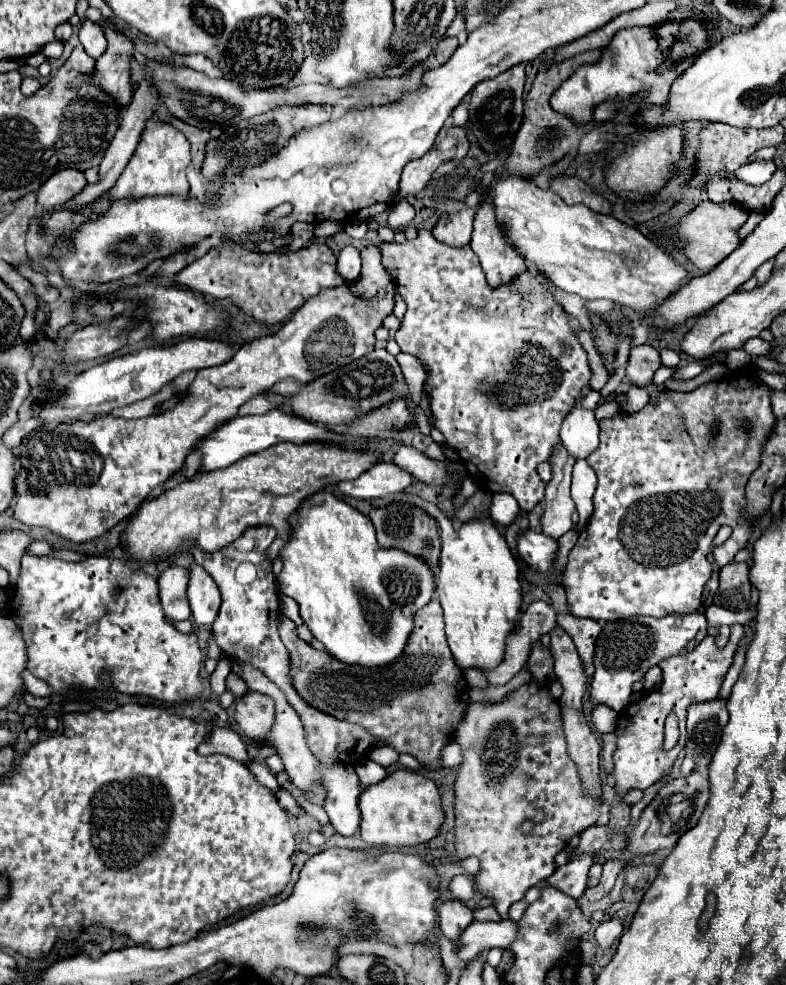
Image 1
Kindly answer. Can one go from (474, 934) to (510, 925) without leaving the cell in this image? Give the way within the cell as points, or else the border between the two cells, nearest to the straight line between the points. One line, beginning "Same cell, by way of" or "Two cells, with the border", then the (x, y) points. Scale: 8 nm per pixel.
Same cell, by way of (492, 930)

